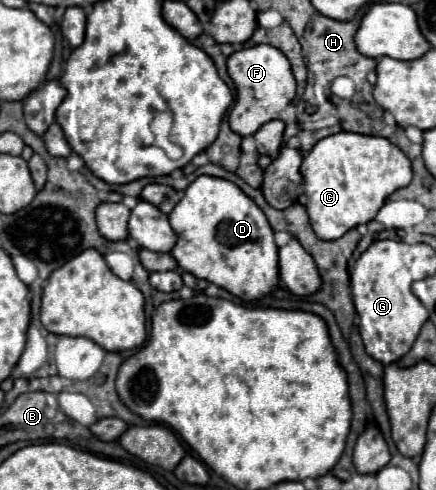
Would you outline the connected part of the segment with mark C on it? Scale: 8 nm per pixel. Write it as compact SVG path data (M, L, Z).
M340 131L314 145L302 161L302 191L310 225L320 239L334 241L348 229L376 217L384 201L412 181L408 157L388 139Z

